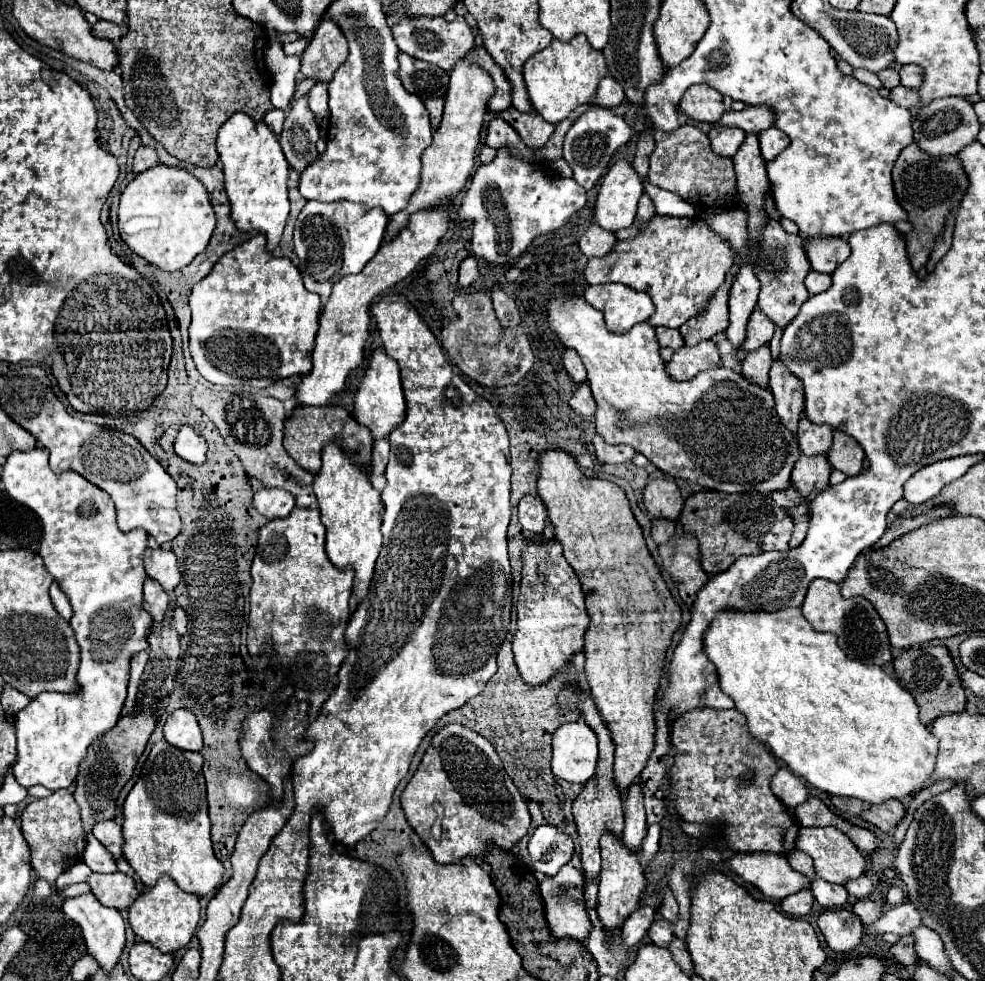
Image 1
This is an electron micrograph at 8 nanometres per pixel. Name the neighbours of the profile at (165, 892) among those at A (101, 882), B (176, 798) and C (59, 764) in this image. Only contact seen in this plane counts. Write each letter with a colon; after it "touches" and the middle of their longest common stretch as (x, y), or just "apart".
A: touches (133, 900)
B: touches (176, 884)
C: apart

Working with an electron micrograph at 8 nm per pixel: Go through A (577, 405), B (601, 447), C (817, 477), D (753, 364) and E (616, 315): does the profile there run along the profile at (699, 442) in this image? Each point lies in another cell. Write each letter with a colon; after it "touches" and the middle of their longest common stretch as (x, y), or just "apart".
A: touches (593, 397)
B: touches (615, 443)
C: touches (792, 468)
D: touches (751, 382)
E: touches (604, 319)

